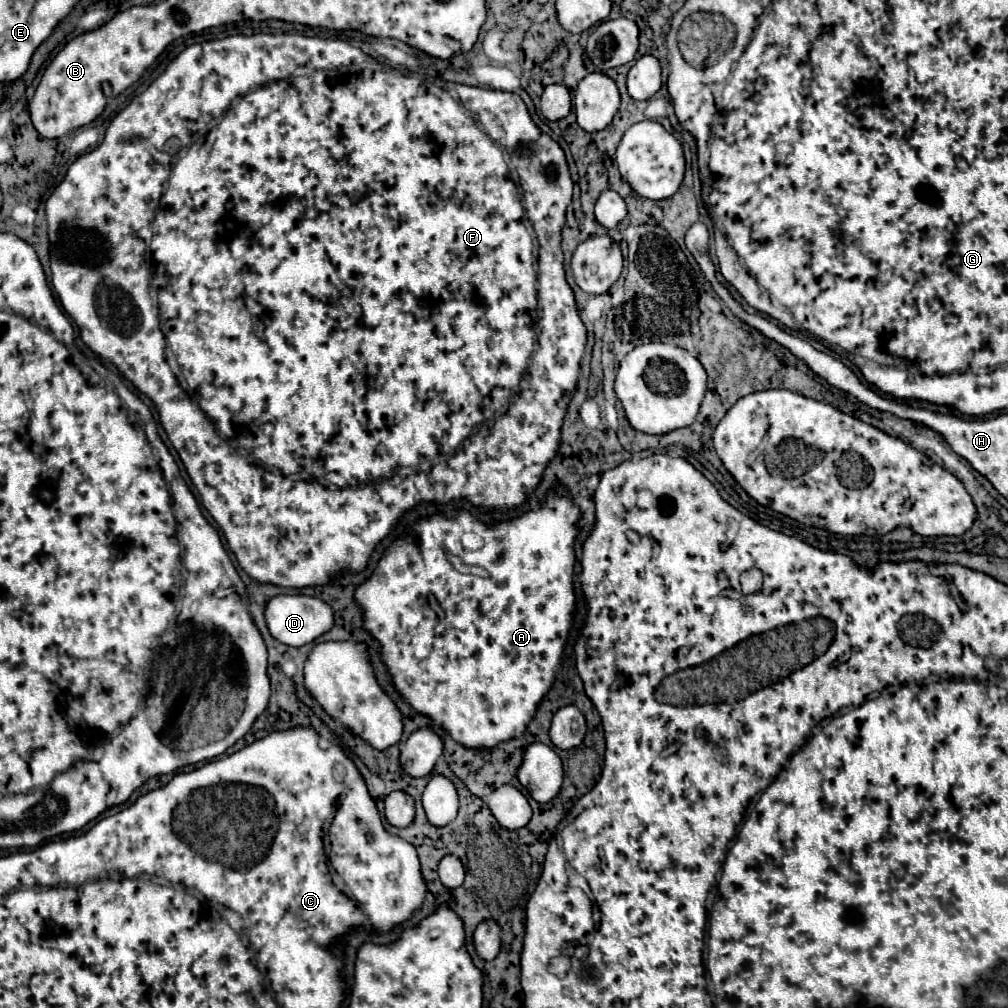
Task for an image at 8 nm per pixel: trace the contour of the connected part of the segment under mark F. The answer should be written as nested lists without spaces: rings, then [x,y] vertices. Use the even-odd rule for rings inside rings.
[[[237,34],[187,46],[143,94],[133,98],[133,102],[117,114],[117,120],[123,120],[125,124],[127,120],[133,120],[133,134],[117,134],[113,140],[107,136],[95,150],[79,156],[45,204],[51,242],[51,282],[65,312],[77,322],[81,340],[95,354],[111,360],[139,392],[155,402],[159,420],[201,494],[202,506],[219,524],[239,566],[253,580],[283,588],[309,588],[329,584],[343,572],[361,572],[375,546],[421,502],[449,504],[451,500],[467,500],[481,512],[511,512],[529,500],[539,486],[547,464],[559,450],[561,426],[577,386],[587,330],[579,318],[573,290],[565,280],[563,250],[559,248],[565,210],[572,202],[574,187],[567,158],[563,148],[535,126],[519,94],[459,83],[445,86],[439,77],[421,77],[413,72],[401,74],[400,70],[377,62],[340,38]],[[303,66],[313,72],[303,74]],[[203,128],[207,134],[201,144],[195,142],[195,164],[187,164],[187,156],[181,156],[177,164],[169,168],[171,156],[163,150],[167,140],[177,138],[181,146],[191,146],[193,136]],[[489,134],[497,134],[495,140],[491,140]],[[503,152],[509,154],[509,162],[515,166],[524,195],[523,206]],[[153,218],[153,240],[151,246],[147,246],[137,232],[143,226],[152,227]],[[531,237],[536,247],[533,247]],[[151,284],[157,292],[157,306],[151,304]],[[165,344],[171,346],[189,392],[199,406],[187,396],[169,370],[169,364],[165,362]],[[489,420],[493,420],[491,425],[482,425],[479,432],[473,433],[477,426]],[[225,438],[237,442],[237,446],[245,448],[255,460],[281,470],[285,476],[311,476],[307,480],[329,482],[337,486],[337,490],[323,488],[317,482],[293,482],[281,474],[271,474],[249,464],[245,458],[233,454],[233,448]],[[437,456],[451,458],[443,464],[435,464],[429,474],[411,474],[409,480],[381,480],[399,466],[419,468],[421,462],[435,460]]]

